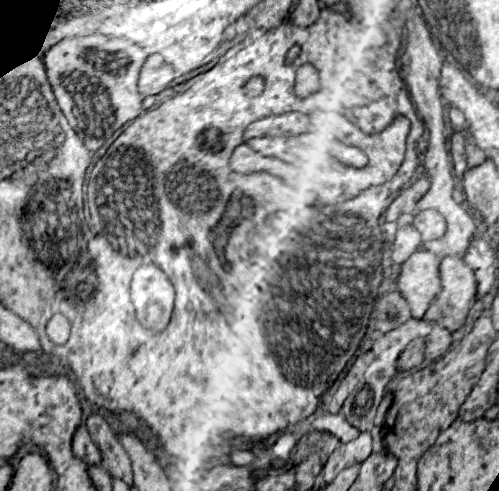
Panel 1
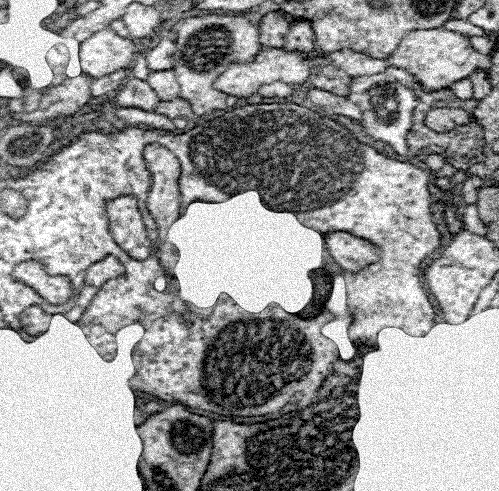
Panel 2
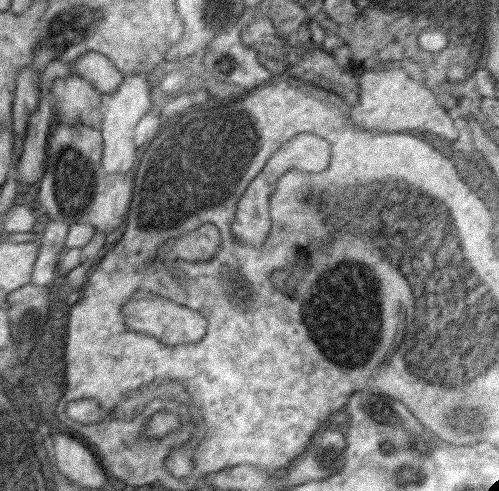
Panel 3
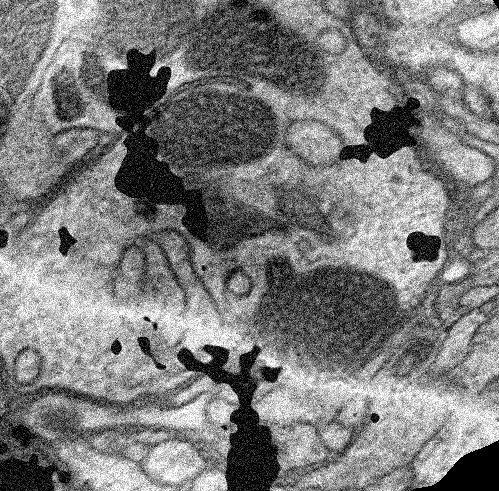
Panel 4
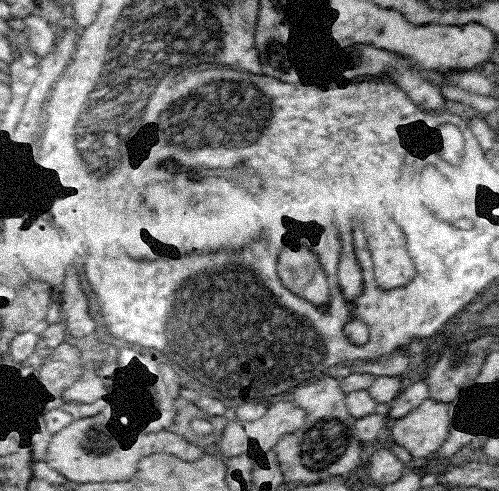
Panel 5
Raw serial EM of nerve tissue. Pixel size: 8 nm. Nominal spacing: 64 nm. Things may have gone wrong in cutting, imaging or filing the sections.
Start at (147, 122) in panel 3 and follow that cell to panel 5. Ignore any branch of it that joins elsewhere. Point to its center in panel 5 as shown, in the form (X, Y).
(251, 412)

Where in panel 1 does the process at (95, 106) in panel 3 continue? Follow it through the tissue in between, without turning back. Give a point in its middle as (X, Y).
(439, 340)

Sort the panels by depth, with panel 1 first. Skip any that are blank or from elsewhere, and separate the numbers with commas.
1, 4, 2, 5, 3

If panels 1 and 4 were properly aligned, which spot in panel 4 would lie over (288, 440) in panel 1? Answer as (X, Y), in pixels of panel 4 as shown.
(446, 278)

